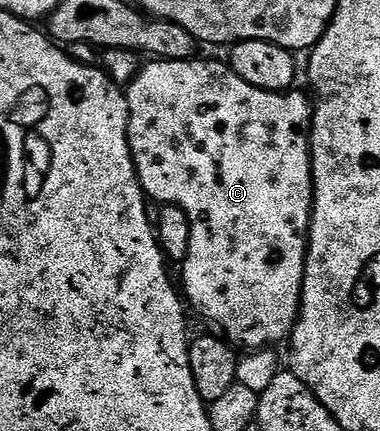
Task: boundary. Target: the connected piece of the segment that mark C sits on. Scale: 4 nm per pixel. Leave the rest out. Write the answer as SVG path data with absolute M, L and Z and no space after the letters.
M195 58L192 60L160 60L151 59L144 67L138 71L138 77L125 89L126 101L128 102L128 110L130 111L130 153L134 155L134 165L138 171L138 181L142 184L142 190L146 193L151 201L159 200L159 205L179 204L186 211L192 226L192 238L188 246L188 254L185 260L181 261L182 268L182 284L184 296L191 305L195 304L208 319L220 327L226 328L225 335L229 337L235 345L243 344L246 350L269 349L271 346L277 346L282 339L285 341L287 337L293 333L294 324L298 321L298 308L302 304L302 283L304 282L304 270L306 269L306 245L308 243L308 233L310 230L310 214L314 210L314 175L310 169L310 130L312 127L312 104L306 96L299 90L291 90L289 92L269 92L268 90L256 90L256 86L248 86L248 82L244 82L244 78L240 78L233 72L226 62L211 62L205 58Z

